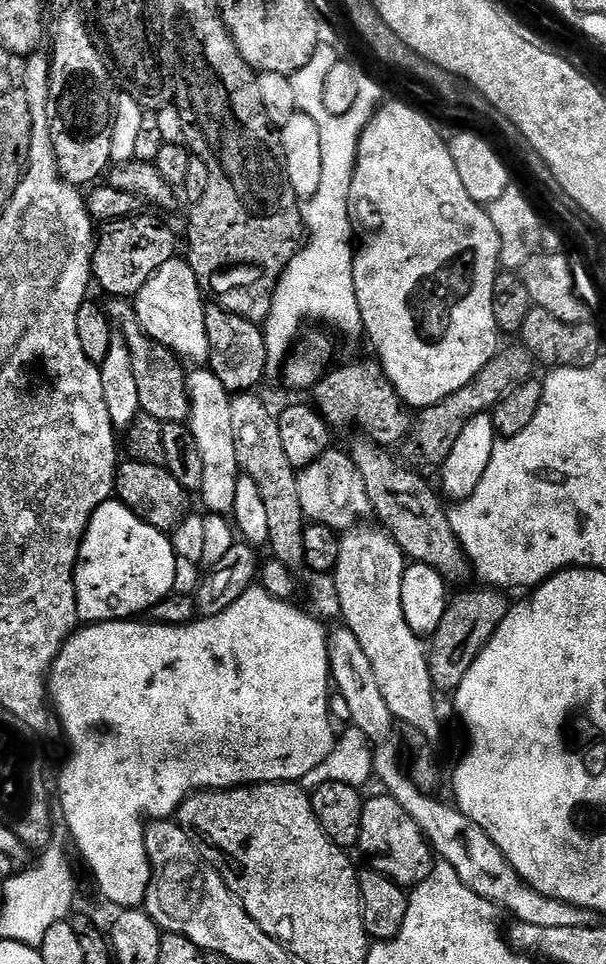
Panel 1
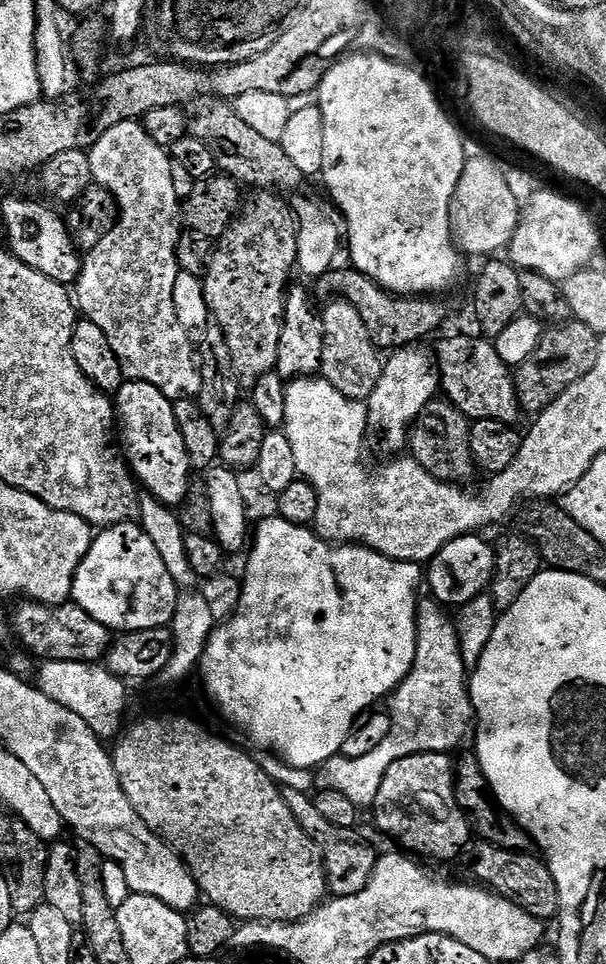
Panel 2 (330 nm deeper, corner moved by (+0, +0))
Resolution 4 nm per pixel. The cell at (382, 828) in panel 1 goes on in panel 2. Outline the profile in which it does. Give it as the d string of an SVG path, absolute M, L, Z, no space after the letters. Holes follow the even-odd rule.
M423 752L406 758L400 758L388 770L382 778L382 784L378 788L376 800L370 807L370 813L376 819L376 828L393 836L399 847L405 853L415 854L417 857L429 856L432 860L452 860L461 855L464 847L470 839L468 820L462 814L462 810L456 801L456 774L454 760L447 752Z

